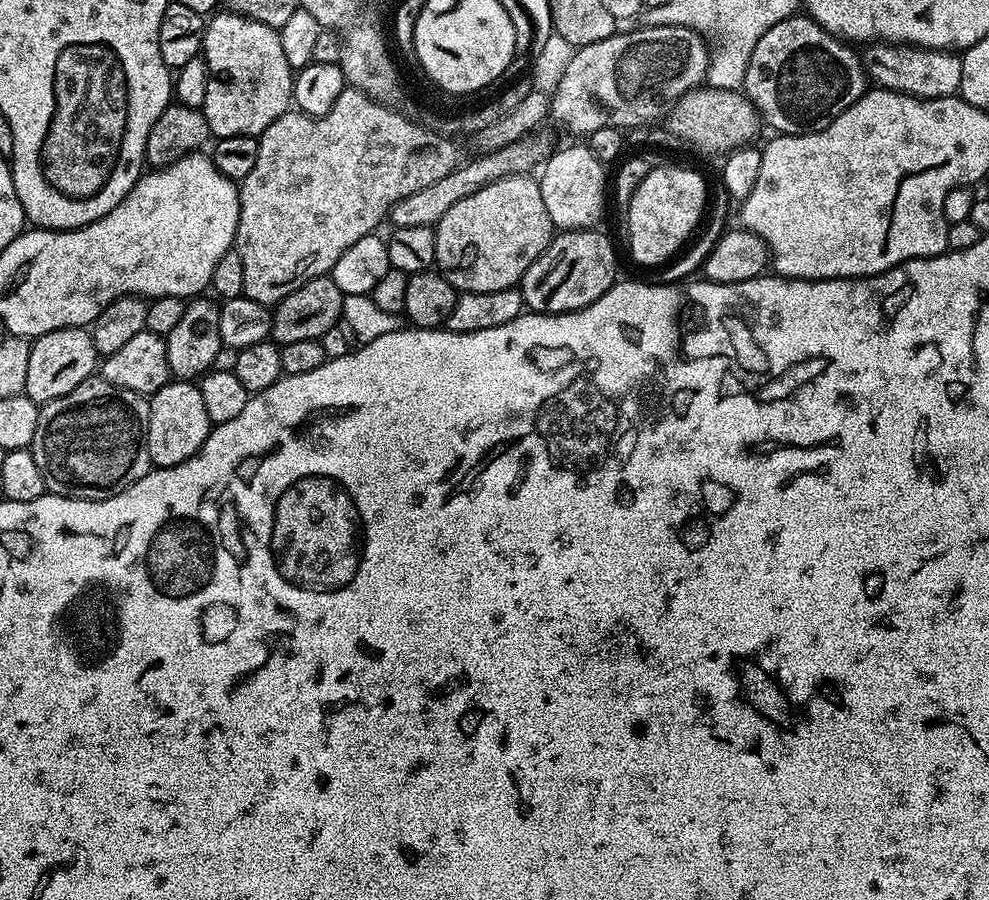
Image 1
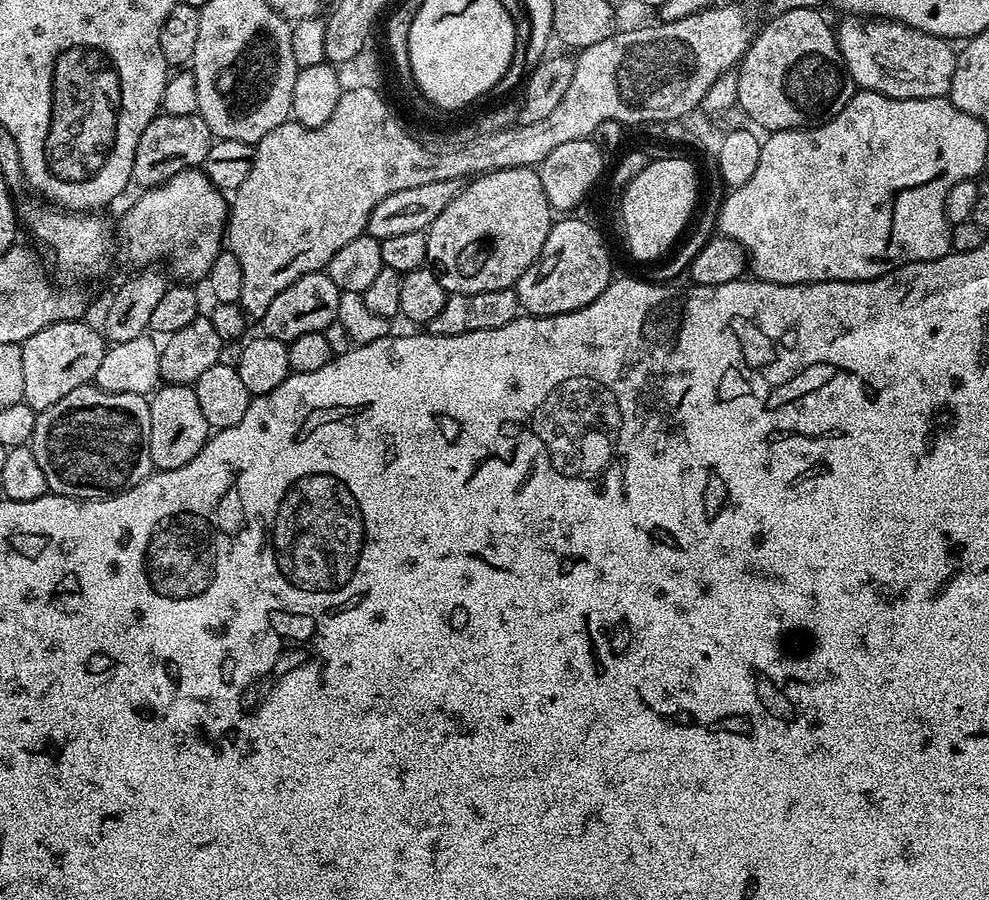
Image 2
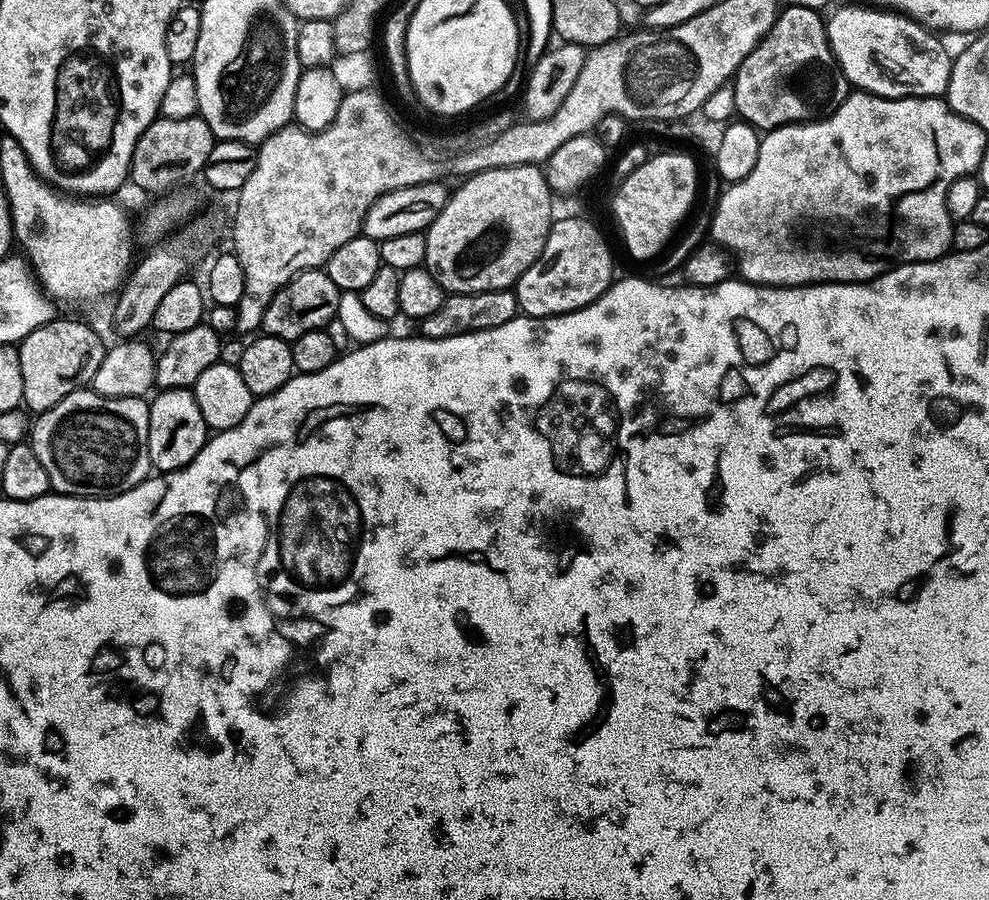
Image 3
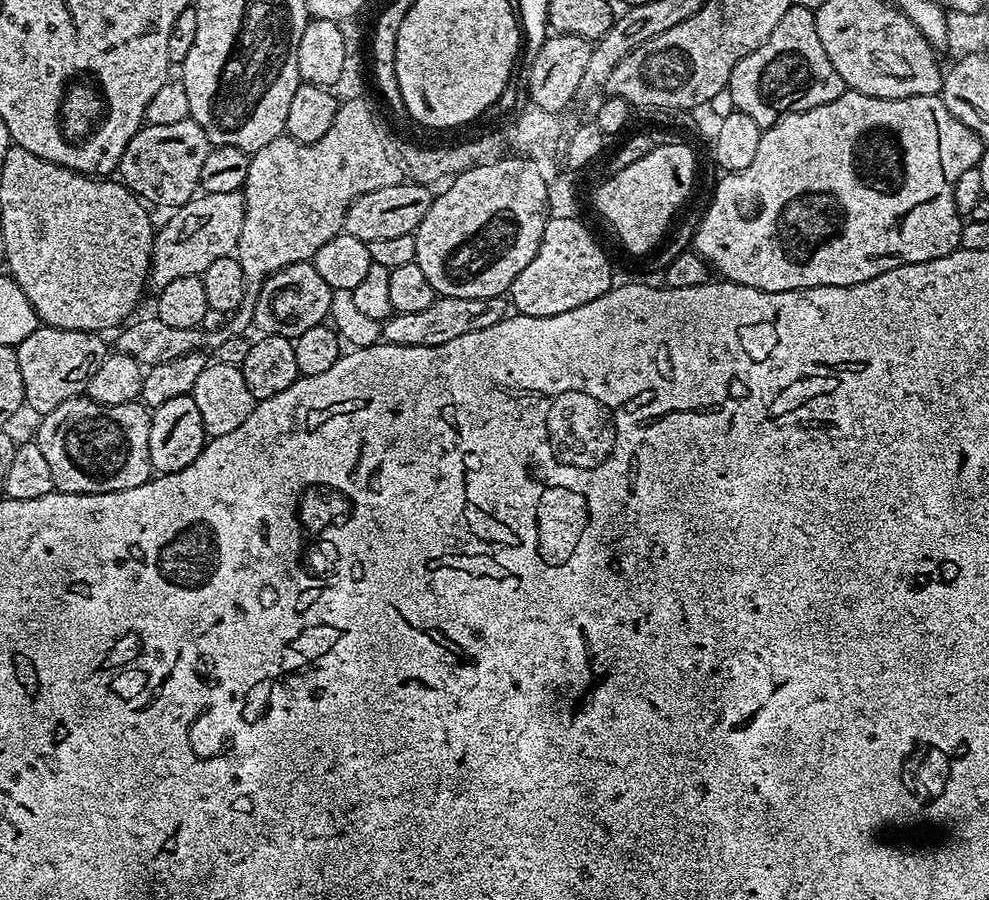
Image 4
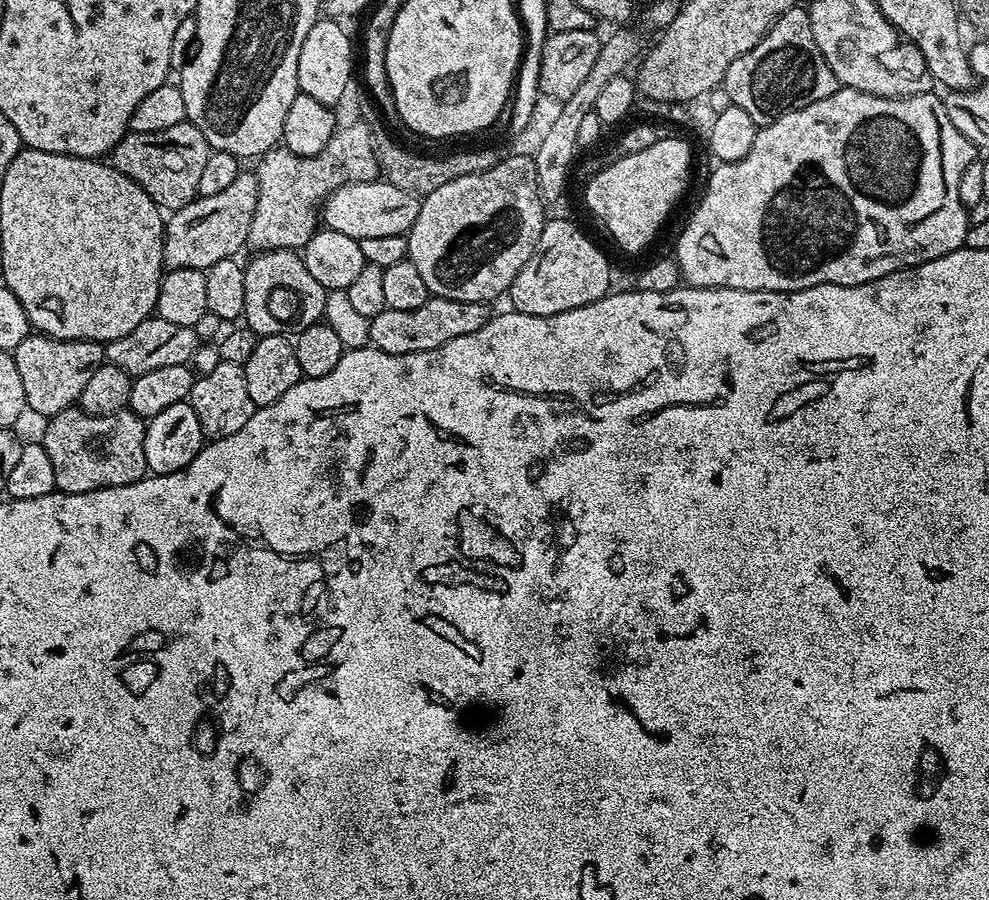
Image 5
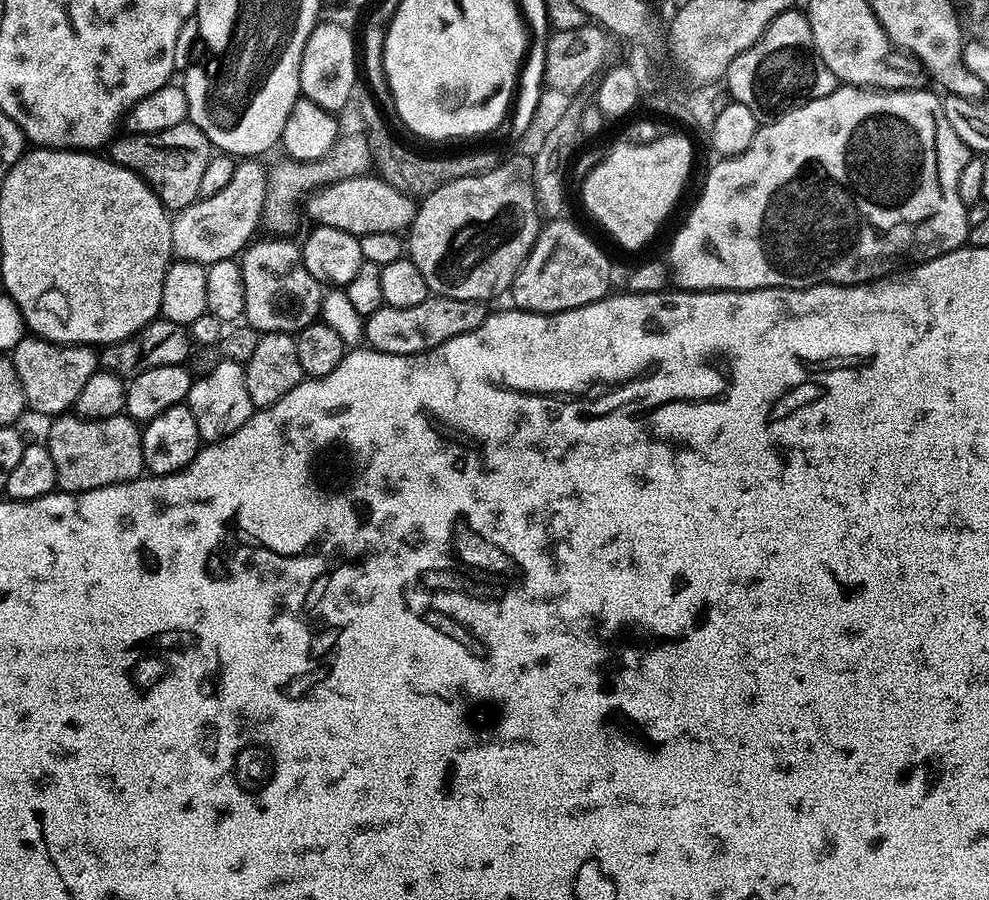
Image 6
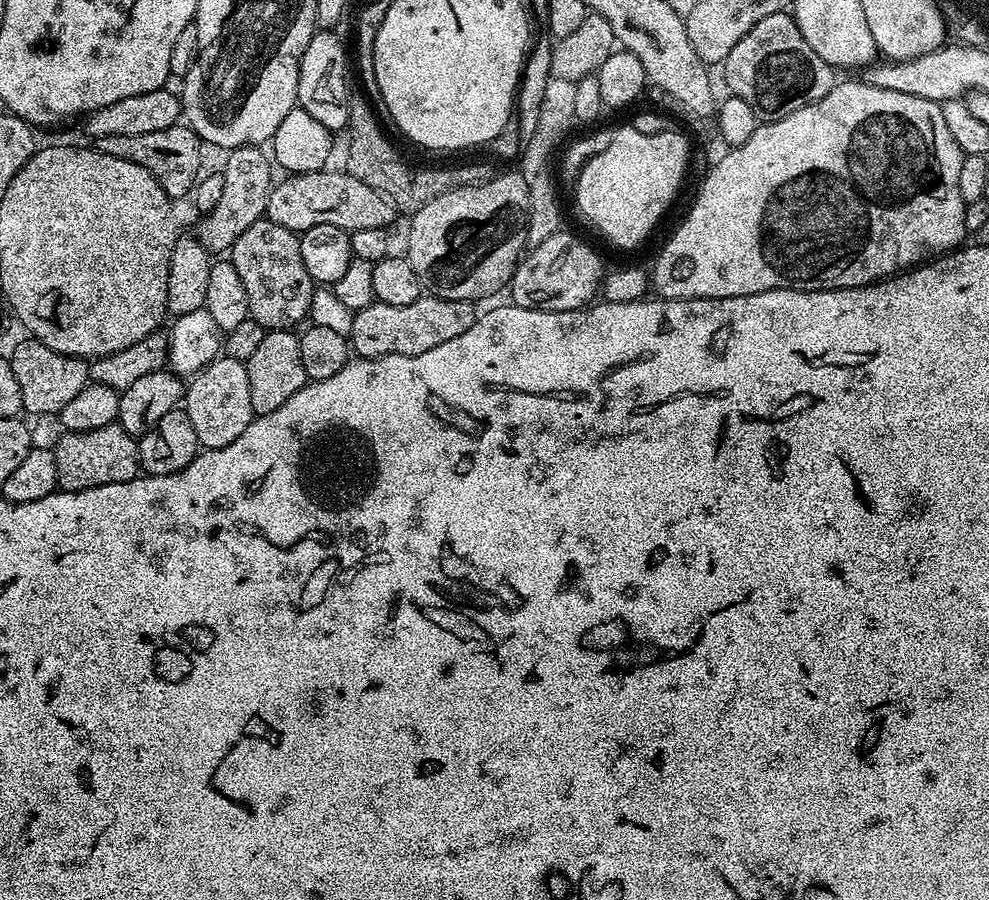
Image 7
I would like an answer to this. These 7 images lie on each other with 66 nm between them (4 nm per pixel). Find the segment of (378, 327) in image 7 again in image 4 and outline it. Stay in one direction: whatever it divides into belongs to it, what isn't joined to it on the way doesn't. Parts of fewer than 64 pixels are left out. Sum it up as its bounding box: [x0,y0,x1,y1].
[382,295,510,346]

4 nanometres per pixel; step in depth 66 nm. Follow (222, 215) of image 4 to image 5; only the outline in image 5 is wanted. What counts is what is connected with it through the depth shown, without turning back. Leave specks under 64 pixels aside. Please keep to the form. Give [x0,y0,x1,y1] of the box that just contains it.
[164,170,258,270]

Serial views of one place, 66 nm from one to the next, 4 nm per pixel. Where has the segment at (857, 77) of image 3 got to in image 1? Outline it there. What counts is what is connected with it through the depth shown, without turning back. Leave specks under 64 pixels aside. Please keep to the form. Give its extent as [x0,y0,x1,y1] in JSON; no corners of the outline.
[862,42,962,100]

